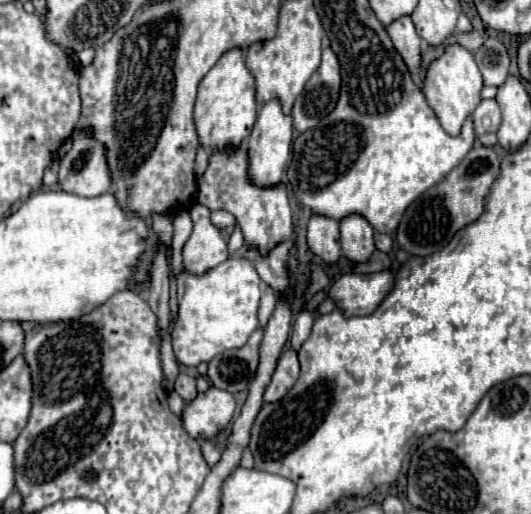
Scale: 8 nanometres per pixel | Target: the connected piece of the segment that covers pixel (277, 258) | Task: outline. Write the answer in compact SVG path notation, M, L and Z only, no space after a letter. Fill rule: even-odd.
M291 239L281 241L267 255L261 255L255 247L245 247L245 257L249 261L253 261L253 265L257 267L259 277L275 289L275 295L281 295L289 289L287 259L289 259L289 249L291 247L293 247Z

